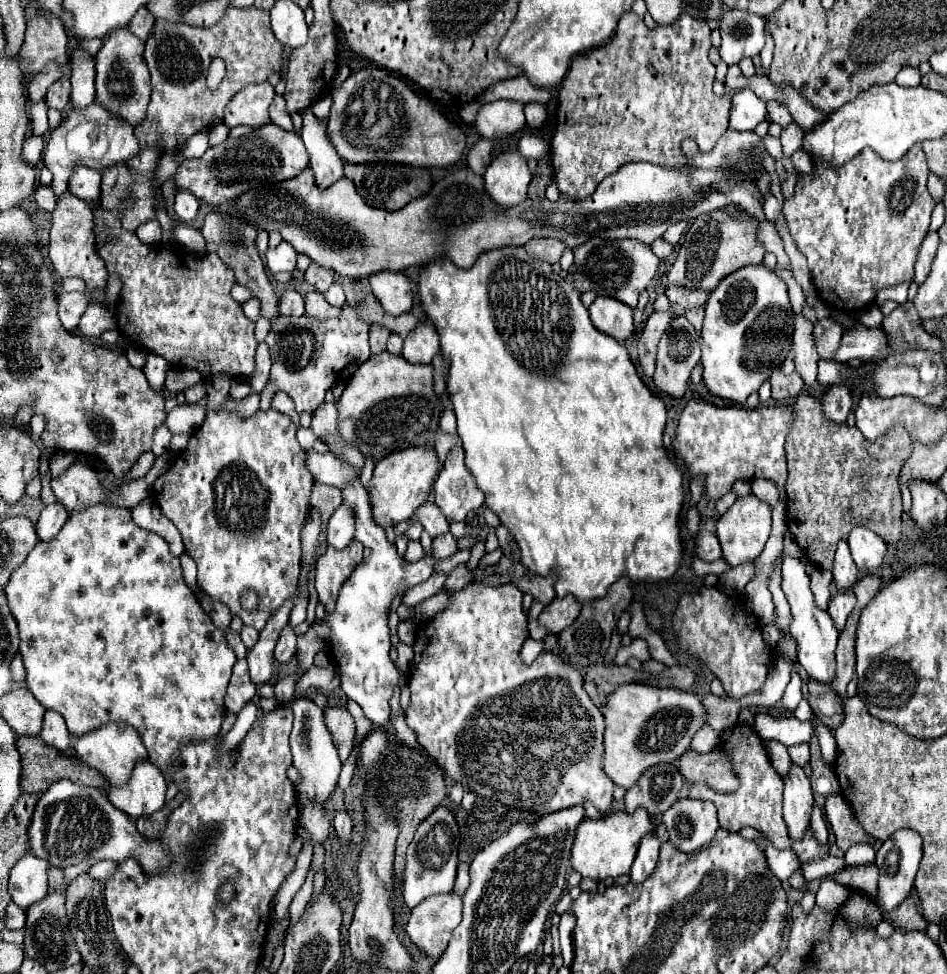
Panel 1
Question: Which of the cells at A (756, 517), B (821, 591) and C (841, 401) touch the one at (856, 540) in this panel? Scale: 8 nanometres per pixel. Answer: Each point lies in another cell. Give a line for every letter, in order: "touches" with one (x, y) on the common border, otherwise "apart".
A: apart
B: apart
C: apart

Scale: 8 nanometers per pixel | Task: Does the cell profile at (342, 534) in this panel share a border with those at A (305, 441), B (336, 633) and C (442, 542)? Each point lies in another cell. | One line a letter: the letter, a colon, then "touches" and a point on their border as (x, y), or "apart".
A: apart
B: touches (355, 516)
C: apart

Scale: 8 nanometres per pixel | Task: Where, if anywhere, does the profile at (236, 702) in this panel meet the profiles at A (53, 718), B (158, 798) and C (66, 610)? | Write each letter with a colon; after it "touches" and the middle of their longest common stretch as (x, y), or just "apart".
A: apart
B: apart
C: touches (228, 683)

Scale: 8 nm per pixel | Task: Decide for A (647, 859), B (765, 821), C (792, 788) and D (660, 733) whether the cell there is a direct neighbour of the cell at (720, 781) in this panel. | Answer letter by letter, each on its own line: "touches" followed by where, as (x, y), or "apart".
A: apart
B: touches (732, 772)
C: apart
D: touches (682, 754)

